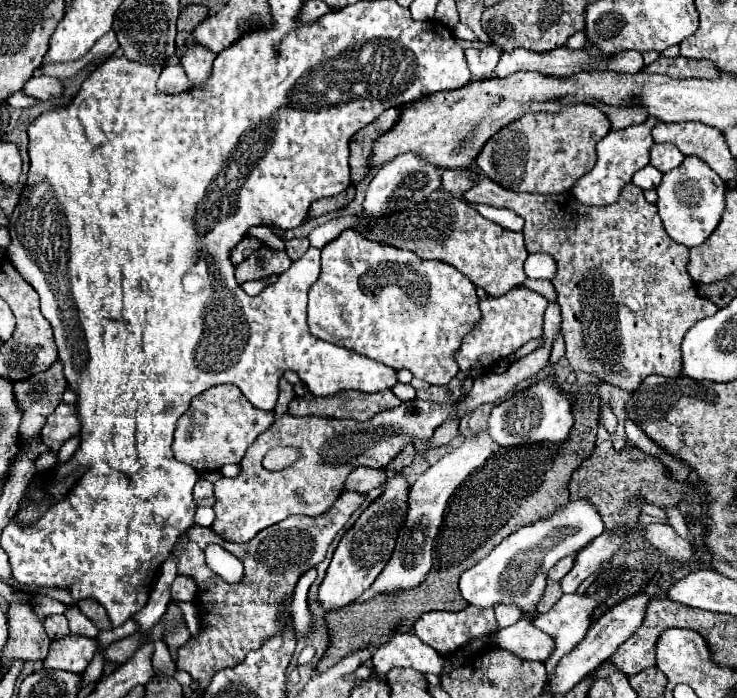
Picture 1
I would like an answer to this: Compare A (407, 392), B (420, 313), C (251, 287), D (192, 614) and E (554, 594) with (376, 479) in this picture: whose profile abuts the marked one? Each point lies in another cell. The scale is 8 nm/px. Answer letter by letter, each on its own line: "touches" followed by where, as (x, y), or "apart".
A: apart
B: apart
C: apart
D: apart
E: apart

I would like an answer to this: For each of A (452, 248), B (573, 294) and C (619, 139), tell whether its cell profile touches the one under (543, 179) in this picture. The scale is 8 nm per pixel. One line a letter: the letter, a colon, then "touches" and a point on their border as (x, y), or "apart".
A: apart
B: touches (521, 191)
C: touches (596, 159)

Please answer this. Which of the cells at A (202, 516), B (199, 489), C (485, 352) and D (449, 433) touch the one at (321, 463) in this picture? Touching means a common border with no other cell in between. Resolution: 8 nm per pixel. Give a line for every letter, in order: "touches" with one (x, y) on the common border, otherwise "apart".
A: touches (214, 516)
B: touches (214, 495)
C: touches (543, 320)
D: touches (441, 425)

